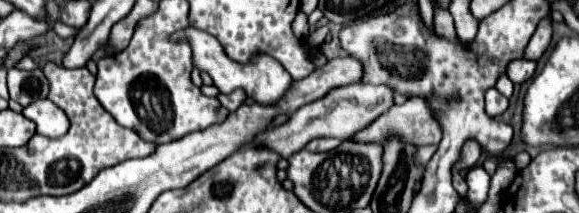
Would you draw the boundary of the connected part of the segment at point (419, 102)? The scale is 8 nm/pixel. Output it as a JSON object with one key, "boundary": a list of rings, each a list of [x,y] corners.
{"boundary":[[[415,97],[415,99],[405,101],[403,105],[393,105],[389,111],[385,111],[381,117],[377,117],[371,125],[367,125],[359,133],[355,133],[349,141],[385,145],[389,139],[399,139],[401,143],[411,143],[411,145],[417,145],[417,147],[437,145],[437,141],[442,139],[442,131],[427,102],[422,97]]]}

